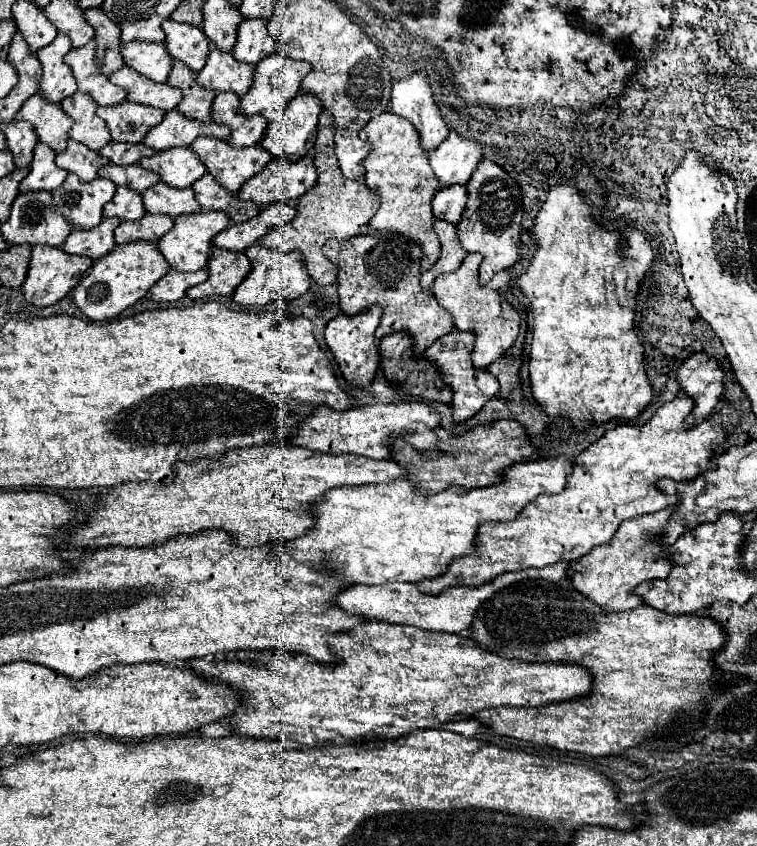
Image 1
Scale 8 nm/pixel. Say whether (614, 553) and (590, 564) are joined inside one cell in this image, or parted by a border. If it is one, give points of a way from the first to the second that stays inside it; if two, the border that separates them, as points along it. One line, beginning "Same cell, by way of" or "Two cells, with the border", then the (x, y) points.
Same cell, by way of (602, 568)

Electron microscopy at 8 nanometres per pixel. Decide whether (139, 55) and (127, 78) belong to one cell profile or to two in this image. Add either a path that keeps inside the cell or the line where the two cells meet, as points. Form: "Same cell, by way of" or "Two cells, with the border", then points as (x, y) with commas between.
Two cells, with the border (124, 66), (134, 69), (135, 71), (137, 71), (138, 74), (141, 74), (143, 77), (148, 77), (151, 81), (156, 81), (157, 83), (166, 83)

